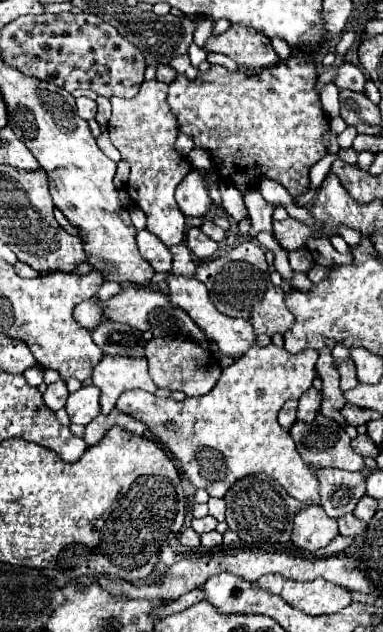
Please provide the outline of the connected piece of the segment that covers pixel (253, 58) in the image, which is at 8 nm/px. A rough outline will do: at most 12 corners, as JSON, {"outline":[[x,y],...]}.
{"outline":[[230,25],[204,49],[256,73],[280,61],[266,37]]}

